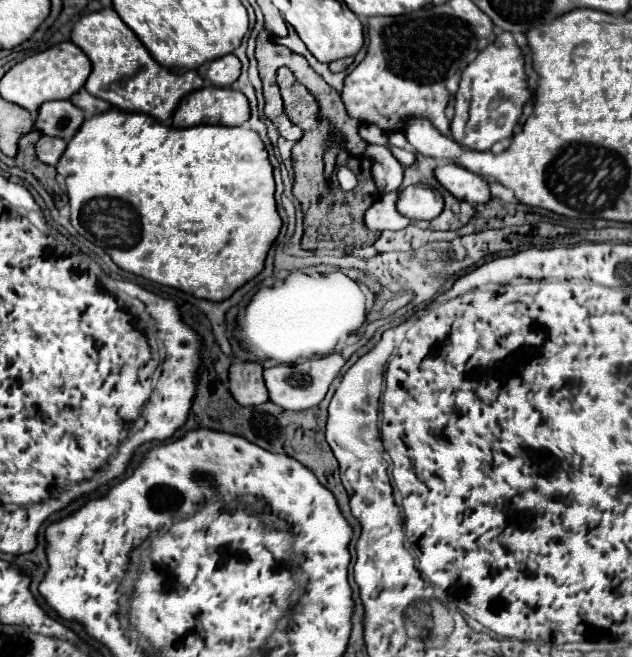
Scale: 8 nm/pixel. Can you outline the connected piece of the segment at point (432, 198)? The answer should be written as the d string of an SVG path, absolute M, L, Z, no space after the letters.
M407 186L399 190L397 212L409 220L431 220L443 210L443 198L431 186Z

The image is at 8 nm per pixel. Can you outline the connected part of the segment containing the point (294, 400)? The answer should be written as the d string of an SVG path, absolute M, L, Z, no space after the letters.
M333 352L333 354L323 356L323 358L313 358L313 360L305 360L305 362L297 362L297 364L279 364L279 366L267 368L263 372L263 378L265 378L267 390L269 390L269 400L285 410L313 408L325 398L329 384L339 374L343 364L345 364L343 356Z

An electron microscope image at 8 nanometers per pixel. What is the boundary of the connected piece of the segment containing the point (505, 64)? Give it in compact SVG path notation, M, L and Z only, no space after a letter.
M509 32L489 42L485 50L463 70L459 90L455 94L455 116L451 120L451 136L455 142L471 150L491 150L503 138L513 136L513 128L523 112L523 104L531 98L527 76L523 70L521 50Z

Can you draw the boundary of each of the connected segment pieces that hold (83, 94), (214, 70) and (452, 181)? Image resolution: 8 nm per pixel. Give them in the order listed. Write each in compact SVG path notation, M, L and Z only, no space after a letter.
M87 90L75 92L75 96L71 96L71 102L85 112L85 118L91 118L91 116L95 116L95 114L105 112L105 110L111 108L109 102L97 98L97 96L93 96L93 94L89 94Z
M227 54L221 56L217 60L213 60L205 72L205 76L211 80L211 84L215 86L231 86L241 72L241 62L235 54Z
M453 162L437 164L433 174L435 174L437 182L443 184L443 188L449 190L457 200L483 204L483 202L487 202L491 198L489 186L481 176L471 174L469 170L457 166Z

